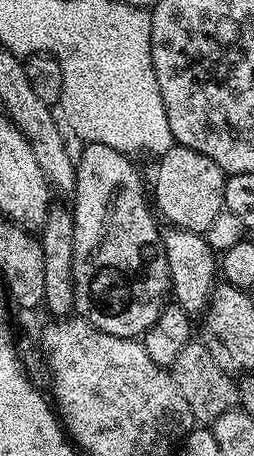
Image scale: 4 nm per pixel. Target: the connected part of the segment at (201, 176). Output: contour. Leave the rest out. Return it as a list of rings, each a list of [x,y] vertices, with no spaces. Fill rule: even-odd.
[[[173,145],[166,151],[158,163],[155,191],[153,187],[154,210],[160,216],[163,214],[168,219],[166,222],[172,227],[206,233],[209,225],[213,225],[213,217],[225,210],[223,194],[228,176],[219,168],[217,161],[209,161],[205,153],[197,153],[193,149],[178,145]]]

